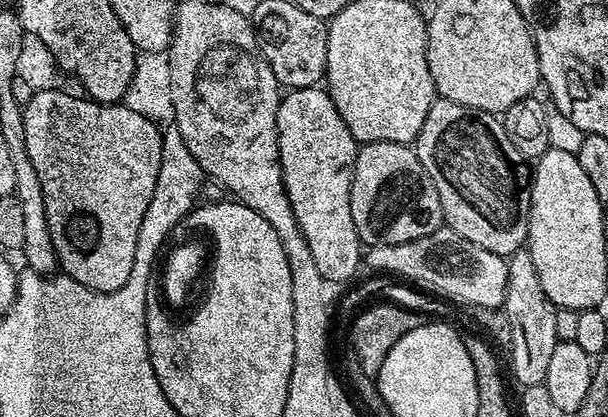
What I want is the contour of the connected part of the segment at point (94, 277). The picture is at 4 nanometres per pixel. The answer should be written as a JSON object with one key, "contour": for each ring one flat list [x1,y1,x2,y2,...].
{"contour":[[37,88,32,94,30,103,24,107,24,126,26,127,26,155,30,155,30,163,34,163,34,171,38,171,38,183,42,183,42,199,46,203,46,223,50,227,50,239,54,239,54,251,59,268,73,281,90,287,93,293,113,293,130,279,130,267,134,267,134,251,138,247,138,227,142,227,142,215,146,215,146,207,150,207,150,198,154,195,154,183,158,183,158,167,162,167,161,126,132,111,124,103,105,103,93,101,87,96,75,97,72,93,63,93,60,89]]}

